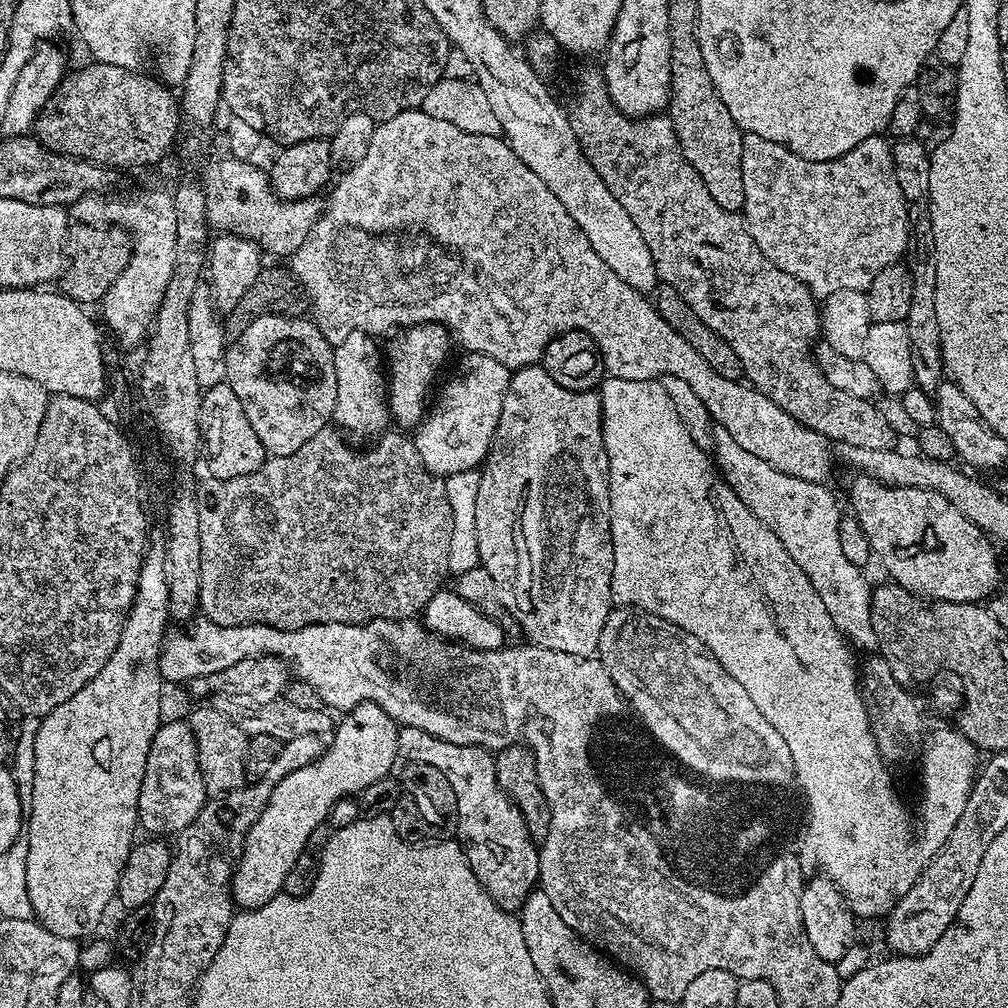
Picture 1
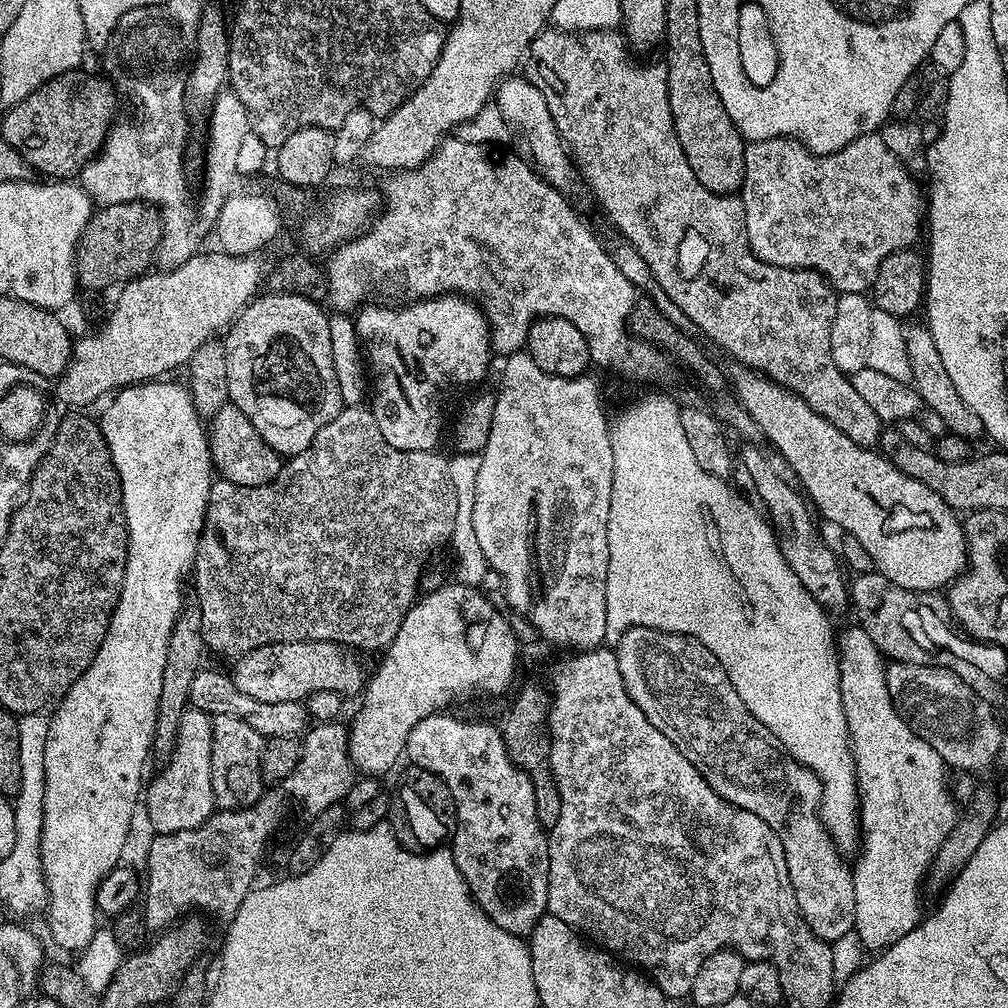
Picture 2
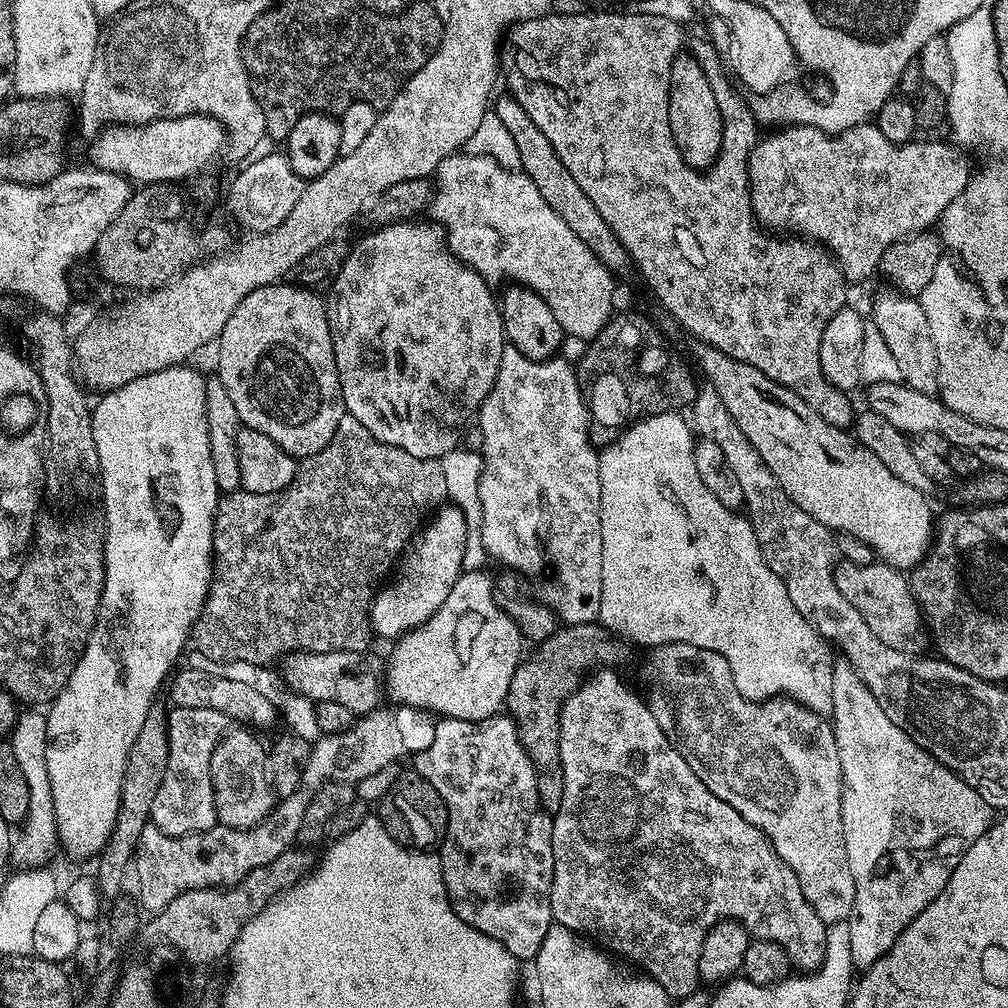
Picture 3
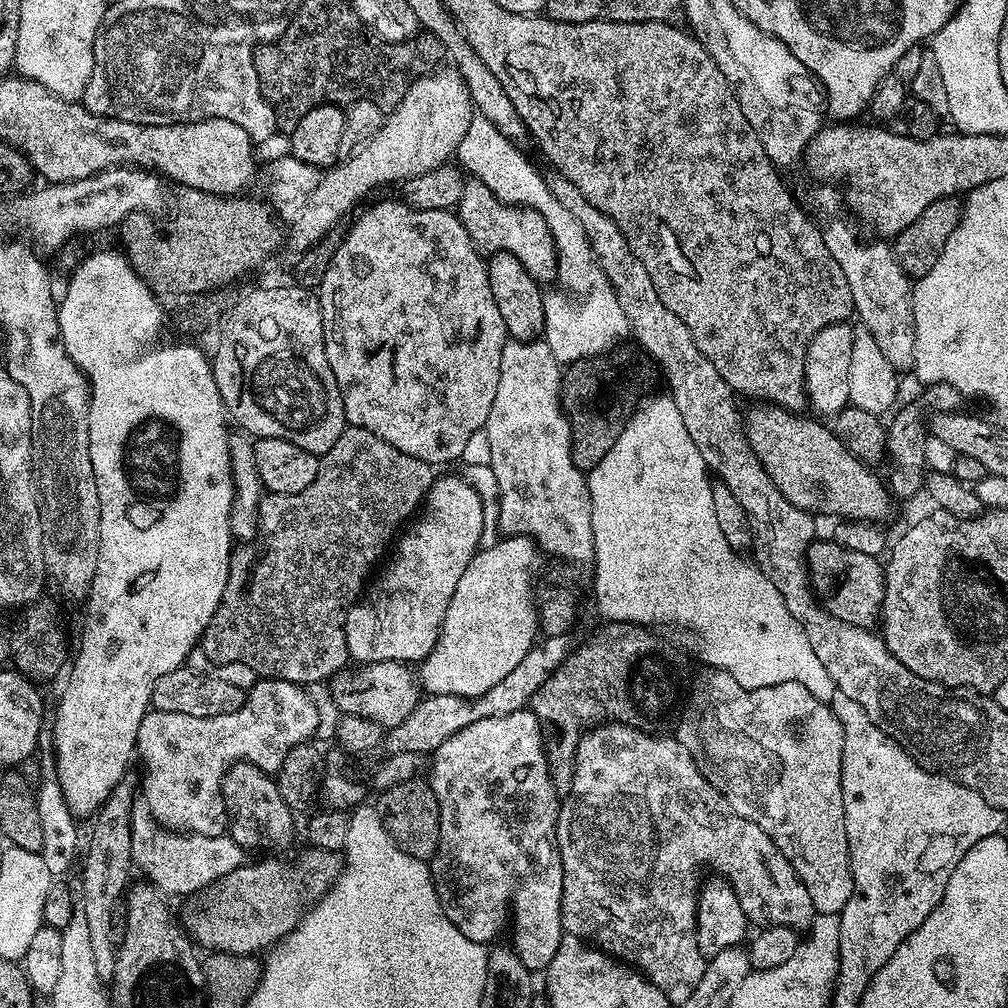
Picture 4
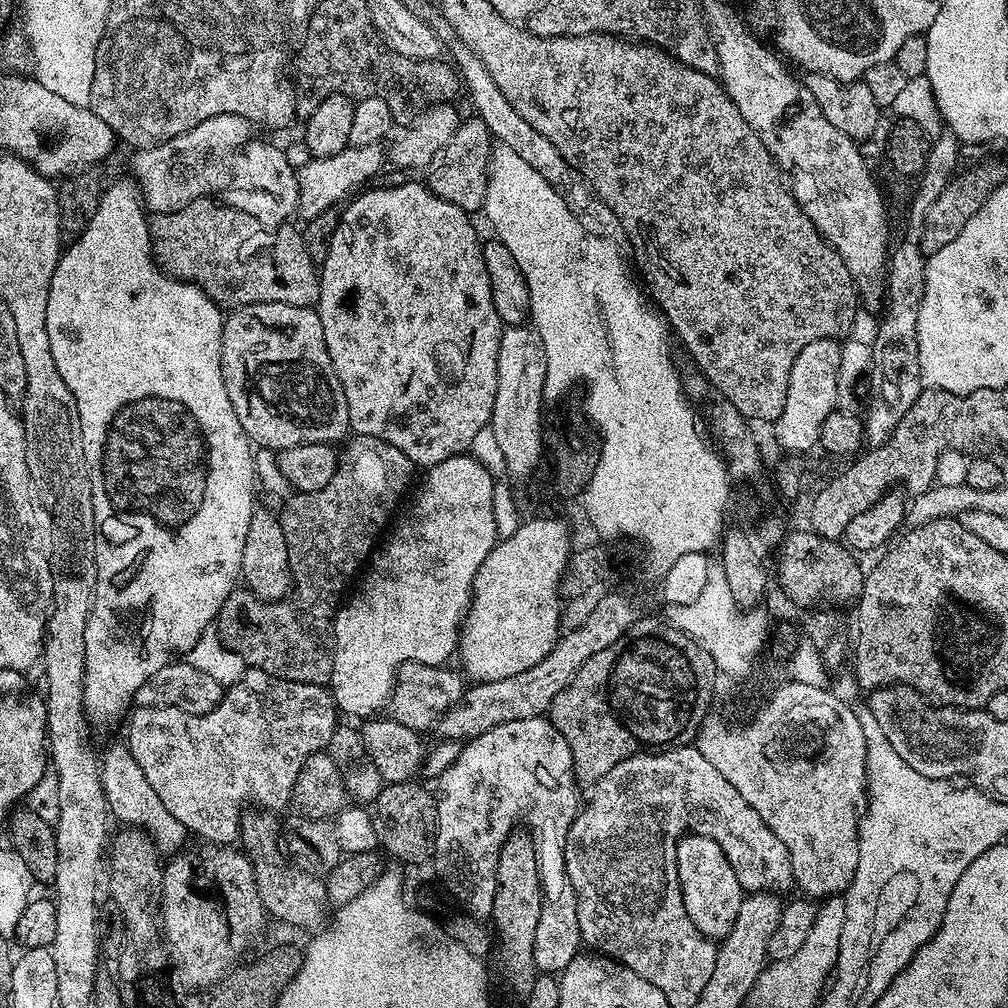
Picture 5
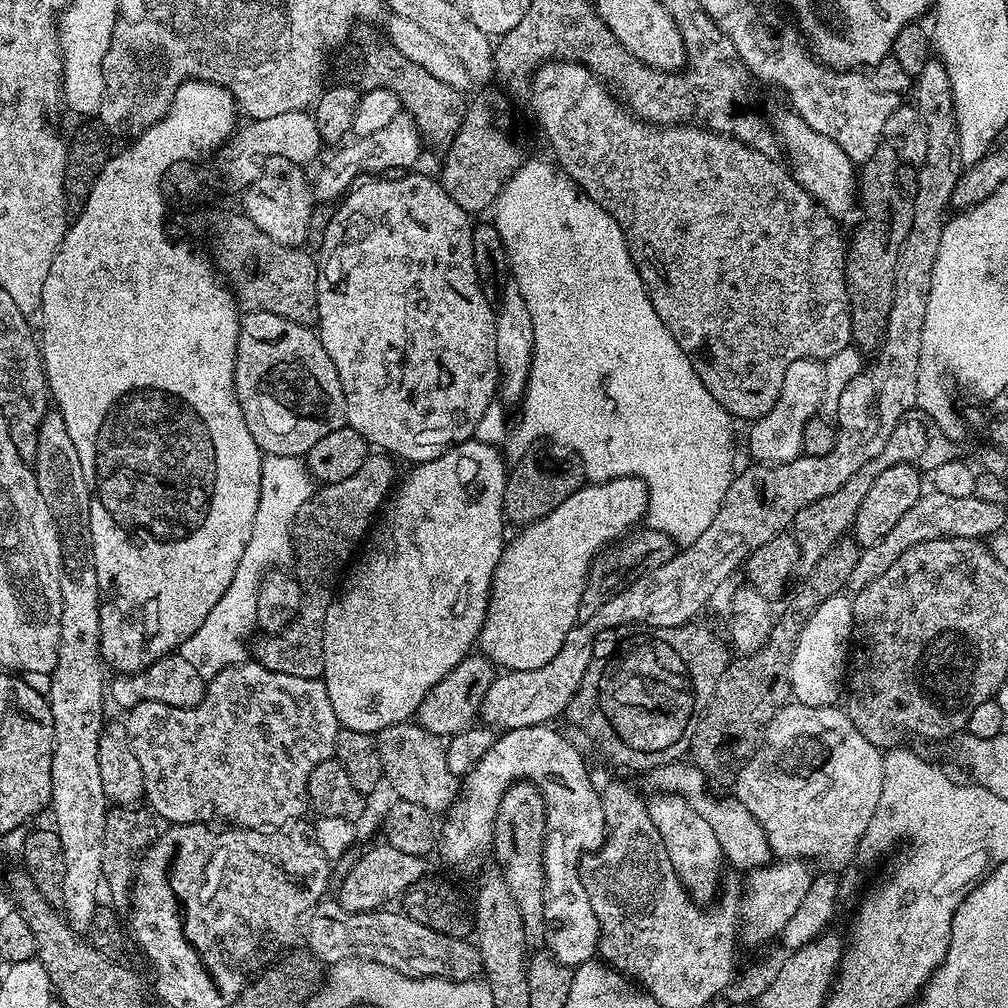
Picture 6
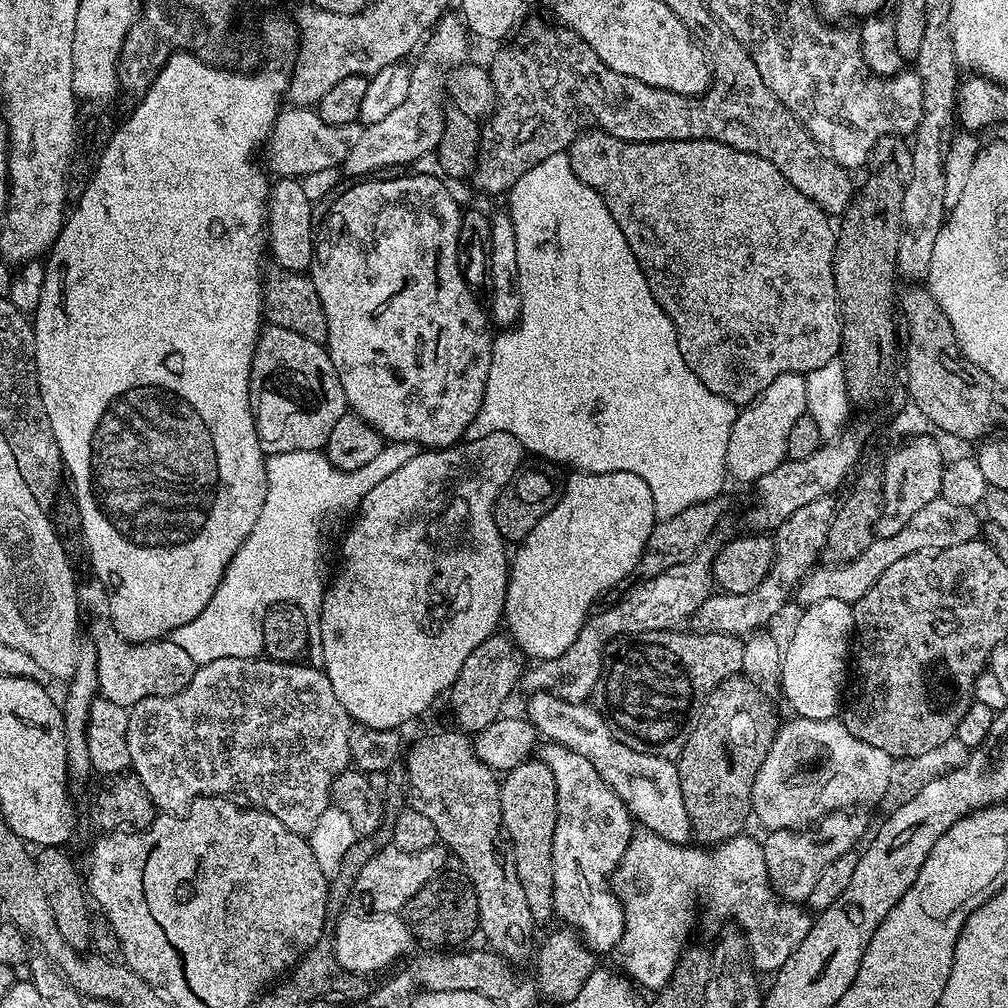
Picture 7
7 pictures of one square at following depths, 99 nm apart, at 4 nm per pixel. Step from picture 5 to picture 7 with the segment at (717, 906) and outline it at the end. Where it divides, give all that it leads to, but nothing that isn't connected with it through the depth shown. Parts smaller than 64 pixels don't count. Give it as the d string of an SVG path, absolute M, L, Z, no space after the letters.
M533 692L527 697L526 719L536 728L545 741L560 744L582 754L594 770L612 787L614 794L622 798L629 812L640 820L649 832L657 832L671 844L687 845L693 839L690 815L686 803L682 802L682 782L678 778L675 763L669 757L655 756L632 747L618 738L599 707L591 708L591 703L575 704L558 698L552 692Z

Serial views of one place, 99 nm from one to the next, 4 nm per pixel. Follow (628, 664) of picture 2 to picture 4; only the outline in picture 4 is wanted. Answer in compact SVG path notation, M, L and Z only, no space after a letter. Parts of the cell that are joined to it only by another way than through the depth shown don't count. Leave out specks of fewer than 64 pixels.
M705 667L703 671L692 684L688 705L674 733L676 743L689 752L701 774L725 796L738 815L757 823L770 836L809 891L815 911L838 914L850 902L854 886L842 806L844 730L840 719L825 701L814 698L798 682L743 688L726 670Z

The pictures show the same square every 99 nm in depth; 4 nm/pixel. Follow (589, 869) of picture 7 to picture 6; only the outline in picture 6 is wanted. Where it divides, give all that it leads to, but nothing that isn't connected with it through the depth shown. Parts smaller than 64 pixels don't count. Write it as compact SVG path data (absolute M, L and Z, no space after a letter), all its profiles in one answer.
M539 724L538 726L522 726L521 728L510 728L501 731L495 737L493 745L487 750L486 754L479 758L477 764L466 773L460 780L460 793L456 795L456 800L449 806L446 815L443 817L444 825L438 828L438 852L440 848L440 856L453 868L456 872L476 872L484 864L484 859L489 859L492 852L492 831L494 830L494 822L498 814L498 802L502 802L503 795L506 794L507 788L516 781L531 781L535 784L538 791L544 796L544 805L548 807L548 833L544 839L544 877L546 878L546 890L544 891L544 907L548 909L546 914L546 922L544 923L544 943L543 947L552 953L553 958L558 962L568 965L569 968L575 970L579 964L584 964L587 960L593 959L597 955L600 946L600 923L594 914L594 906L590 906L590 898L586 898L586 886L582 886L582 878L580 877L580 862L584 859L589 850L595 849L603 844L604 837L608 831L608 823L604 817L604 802L601 793L596 792L596 788L592 785L592 776L588 773L588 764L584 761L584 756L563 736L560 732L555 732L552 726L548 724Z

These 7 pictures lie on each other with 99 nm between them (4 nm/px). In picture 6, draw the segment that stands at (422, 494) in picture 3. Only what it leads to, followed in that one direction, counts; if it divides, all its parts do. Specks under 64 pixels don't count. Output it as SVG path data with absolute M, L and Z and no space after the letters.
M369 455L354 478L317 487L311 498L298 510L292 520L292 551L294 572L300 581L302 593L300 615L283 632L264 638L268 640L257 646L255 663L282 674L294 674L294 678L319 680L323 677L324 651L320 630L326 618L326 609L334 599L332 587L336 579L338 584L342 573L365 543L378 513L385 507L393 491L392 479L396 476L396 468L392 463L394 460L391 455Z

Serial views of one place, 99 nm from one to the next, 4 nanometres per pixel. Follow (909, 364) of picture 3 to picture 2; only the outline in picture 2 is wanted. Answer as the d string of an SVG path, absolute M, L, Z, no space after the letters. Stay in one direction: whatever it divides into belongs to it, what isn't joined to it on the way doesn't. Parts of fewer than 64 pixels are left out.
M923 323L907 325L904 328L904 349L910 358L910 370L913 388L920 395L923 407L927 411L939 414L942 417L945 429L951 435L961 436L967 440L975 441L976 435L981 435L984 423L966 402L962 402L958 390L954 390L954 382L950 382L950 374L946 374L946 366L942 366L942 354L938 354L938 346L934 346L932 331Z

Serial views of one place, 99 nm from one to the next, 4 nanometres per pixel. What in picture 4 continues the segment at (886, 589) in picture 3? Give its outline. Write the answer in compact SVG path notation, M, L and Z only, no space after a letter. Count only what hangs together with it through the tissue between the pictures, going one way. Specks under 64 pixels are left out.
M817 538L808 547L806 563L813 593L828 612L836 618L842 618L842 622L875 629L880 618L880 607L884 604L885 565L875 556L846 550L846 546L838 546L838 542L831 538L825 540Z

